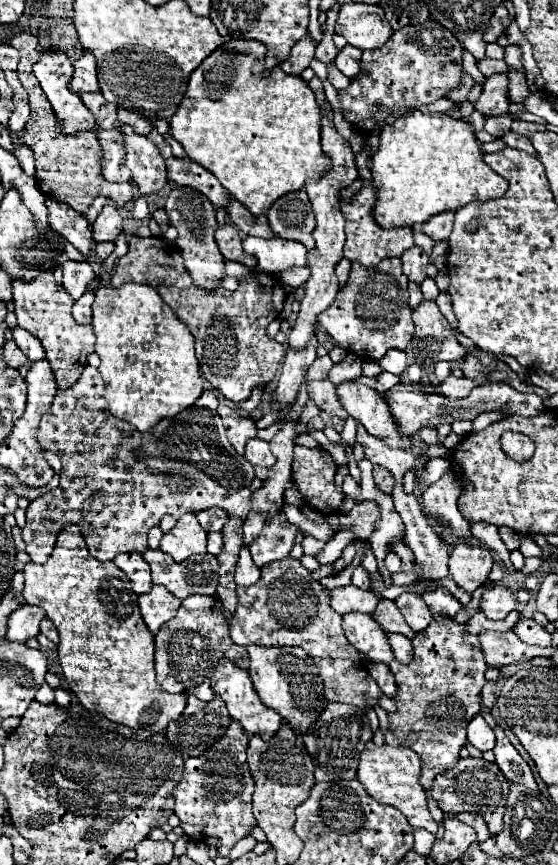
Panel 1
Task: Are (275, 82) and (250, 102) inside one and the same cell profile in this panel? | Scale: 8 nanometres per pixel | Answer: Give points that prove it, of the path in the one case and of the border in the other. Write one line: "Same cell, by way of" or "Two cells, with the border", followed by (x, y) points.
Same cell, by way of (261, 88)

